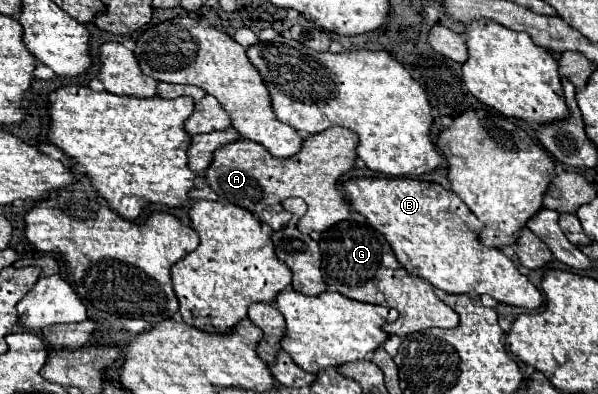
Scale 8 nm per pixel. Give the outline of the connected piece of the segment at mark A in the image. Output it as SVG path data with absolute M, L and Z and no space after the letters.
M331 127L305 139L303 149L295 157L277 159L267 149L263 149L263 145L249 139L239 139L235 141L235 145L225 145L223 149L219 149L219 153L215 153L211 169L205 171L205 179L207 185L223 201L251 211L263 223L269 223L273 219L275 231L285 229L291 219L291 213L283 209L283 201L289 197L301 197L305 199L309 211L299 221L299 231L323 233L329 227L351 217L351 207L339 191L339 179L345 173L353 171L357 159L357 143L359 137L355 131L345 127Z

